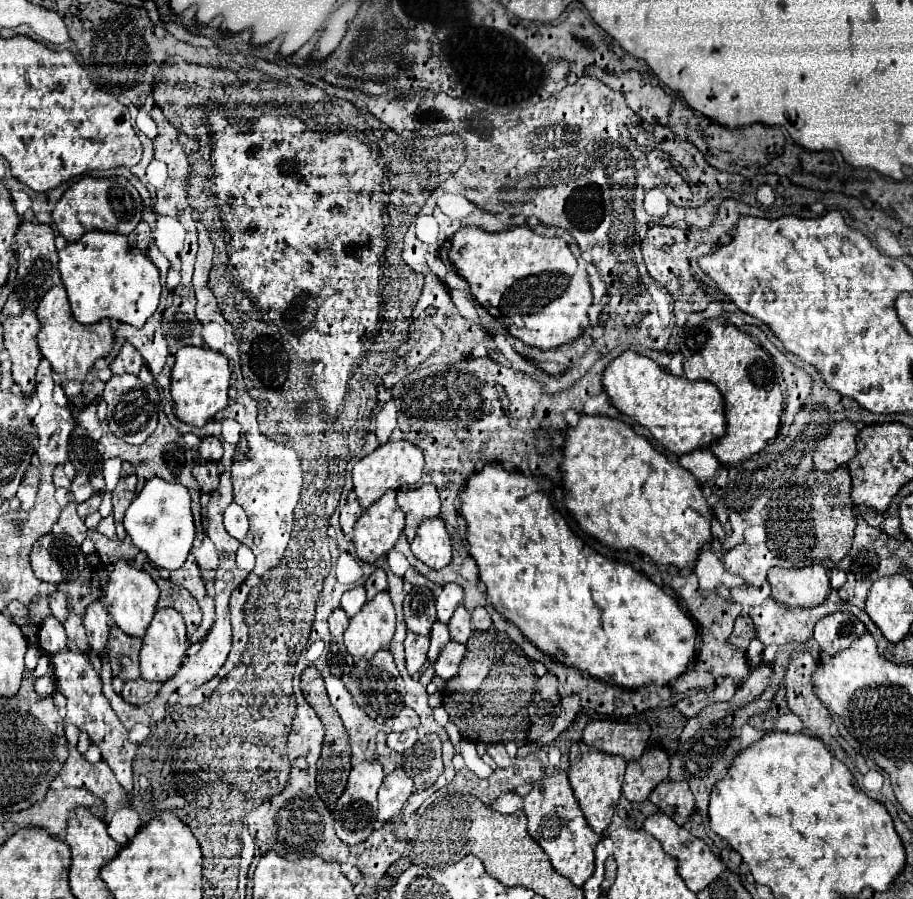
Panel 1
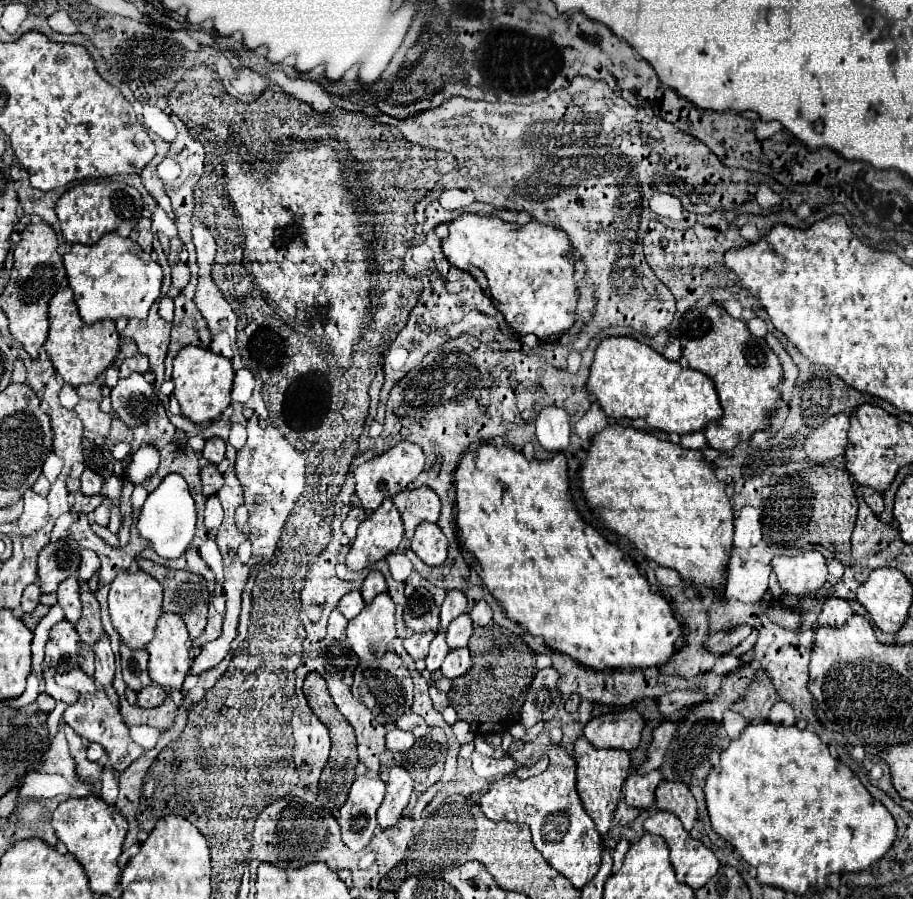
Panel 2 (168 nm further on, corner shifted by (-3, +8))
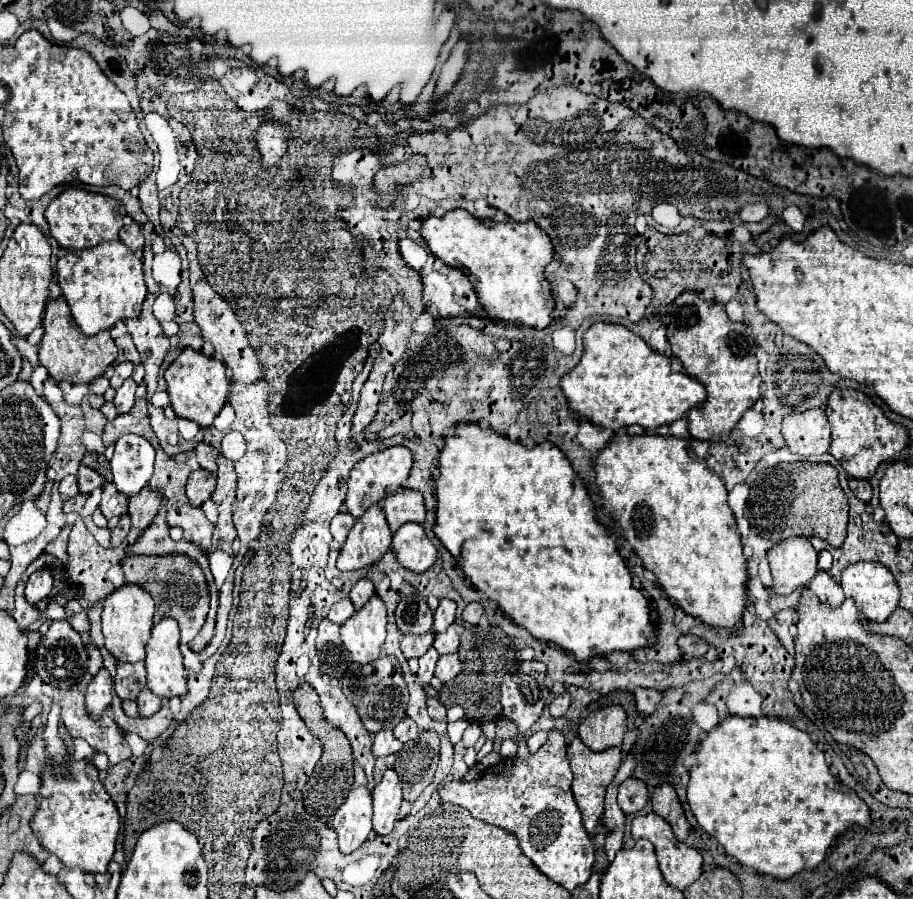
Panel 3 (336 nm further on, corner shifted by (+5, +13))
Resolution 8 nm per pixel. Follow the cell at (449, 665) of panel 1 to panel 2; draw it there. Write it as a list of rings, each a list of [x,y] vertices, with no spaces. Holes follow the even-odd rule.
[[[467,648],[449,650],[449,654],[445,656],[445,660],[441,664],[441,672],[443,672],[445,678],[463,676],[469,668],[471,668],[471,656],[469,656]]]

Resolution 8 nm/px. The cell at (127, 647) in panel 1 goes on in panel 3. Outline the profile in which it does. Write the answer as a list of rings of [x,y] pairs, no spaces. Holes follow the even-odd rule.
[[[145,663],[137,665],[117,665],[117,675],[115,675],[115,691],[121,699],[135,701],[139,691],[145,687]]]

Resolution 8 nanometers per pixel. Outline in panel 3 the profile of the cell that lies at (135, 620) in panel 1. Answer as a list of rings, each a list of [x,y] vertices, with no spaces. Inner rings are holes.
[[[123,585],[103,601],[103,637],[105,649],[119,663],[137,663],[145,659],[145,645],[153,629],[153,599],[137,585]]]

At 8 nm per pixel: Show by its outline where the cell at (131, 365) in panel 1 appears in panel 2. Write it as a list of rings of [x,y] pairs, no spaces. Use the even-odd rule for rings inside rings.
[[[137,352],[137,354],[129,356],[129,358],[125,358],[119,370],[121,370],[121,376],[129,376],[133,370],[145,374],[149,370],[149,362],[147,362],[147,358],[141,352]]]

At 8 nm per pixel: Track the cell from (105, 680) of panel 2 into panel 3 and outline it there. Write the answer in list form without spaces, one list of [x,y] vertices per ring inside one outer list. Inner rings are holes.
[[[101,669],[97,677],[87,687],[85,693],[85,707],[87,713],[93,719],[99,719],[107,707],[111,707],[111,695],[113,695],[113,679],[109,677],[107,669]]]

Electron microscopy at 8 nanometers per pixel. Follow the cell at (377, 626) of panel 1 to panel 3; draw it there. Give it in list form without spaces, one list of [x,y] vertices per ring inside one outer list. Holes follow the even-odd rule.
[[[373,595],[361,611],[341,625],[341,641],[355,663],[367,665],[381,655],[385,625],[385,603],[377,595]]]

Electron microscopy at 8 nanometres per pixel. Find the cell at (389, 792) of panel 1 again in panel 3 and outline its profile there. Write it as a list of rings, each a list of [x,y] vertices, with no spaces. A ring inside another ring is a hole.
[[[393,769],[383,773],[383,781],[373,789],[373,831],[377,835],[387,835],[393,831],[393,823],[397,821],[399,807],[403,803],[401,797],[401,781]]]

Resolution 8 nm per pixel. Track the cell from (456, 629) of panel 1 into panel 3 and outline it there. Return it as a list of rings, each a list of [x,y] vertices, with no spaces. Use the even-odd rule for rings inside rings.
[[[453,623],[445,633],[437,633],[433,647],[437,649],[439,655],[457,653],[457,647],[459,647],[459,625]]]

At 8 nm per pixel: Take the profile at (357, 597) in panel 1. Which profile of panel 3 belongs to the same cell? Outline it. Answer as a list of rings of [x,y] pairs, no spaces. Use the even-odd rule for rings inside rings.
[[[345,597],[345,599],[341,599],[341,601],[337,601],[331,609],[329,609],[329,613],[327,613],[327,617],[333,621],[333,623],[337,623],[337,625],[343,625],[351,615],[355,613],[355,609],[353,609],[353,603]]]

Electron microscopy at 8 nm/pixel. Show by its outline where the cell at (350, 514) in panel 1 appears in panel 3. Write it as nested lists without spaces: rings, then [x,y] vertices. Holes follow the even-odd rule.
[[[339,513],[333,521],[331,521],[331,533],[333,533],[333,539],[343,545],[345,539],[347,539],[347,533],[351,531],[355,519],[349,515],[349,513]]]

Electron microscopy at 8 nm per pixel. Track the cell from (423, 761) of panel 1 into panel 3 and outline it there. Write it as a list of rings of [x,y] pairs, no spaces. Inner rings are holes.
[[[423,731],[413,745],[403,745],[397,753],[395,773],[403,783],[403,799],[415,801],[421,791],[433,781],[439,761],[439,737],[433,731]]]

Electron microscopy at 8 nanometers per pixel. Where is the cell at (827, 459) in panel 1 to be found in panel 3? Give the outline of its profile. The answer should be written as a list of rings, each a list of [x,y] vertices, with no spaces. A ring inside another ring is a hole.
[[[823,407],[793,413],[783,419],[783,439],[791,453],[821,455],[829,449],[831,429]]]

